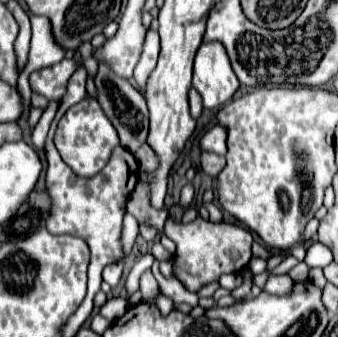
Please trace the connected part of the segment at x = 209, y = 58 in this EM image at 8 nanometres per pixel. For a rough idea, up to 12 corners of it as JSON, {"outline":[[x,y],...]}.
{"outline":[[221,43],[195,55],[193,87],[205,109],[225,105],[239,89]]}

